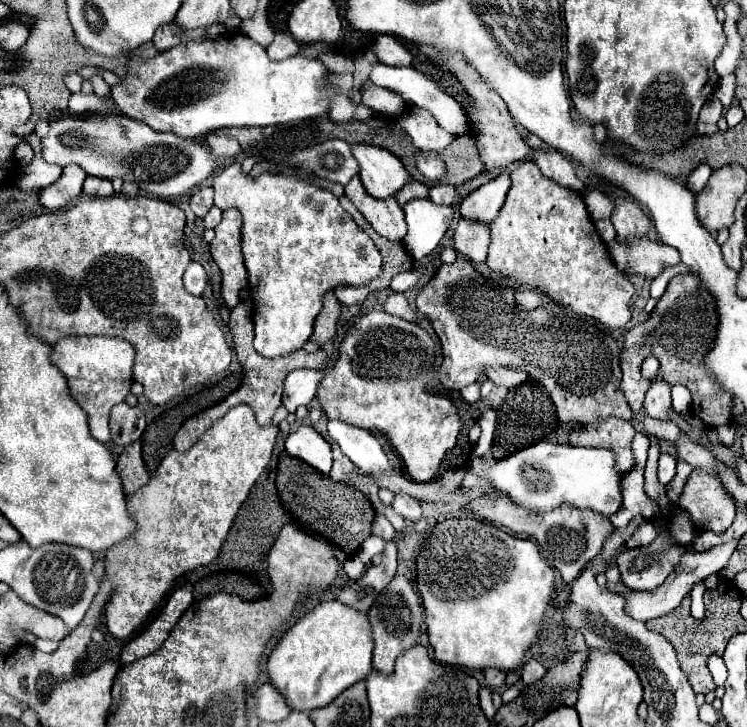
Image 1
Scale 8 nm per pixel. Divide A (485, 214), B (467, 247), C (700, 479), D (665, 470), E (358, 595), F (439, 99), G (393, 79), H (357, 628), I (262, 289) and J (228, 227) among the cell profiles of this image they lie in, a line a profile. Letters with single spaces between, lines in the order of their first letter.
A
B
C
D
E
F G
H
I
J

